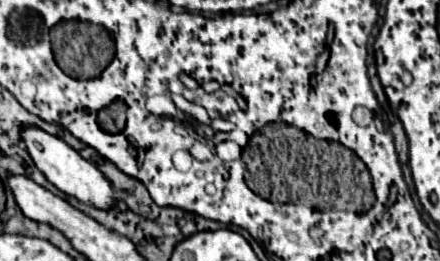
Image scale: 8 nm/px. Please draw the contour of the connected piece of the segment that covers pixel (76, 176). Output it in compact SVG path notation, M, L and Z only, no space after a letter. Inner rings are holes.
M25 125L21 127L21 141L25 143L25 149L29 153L29 157L33 159L35 167L47 177L47 181L51 181L61 193L69 195L69 197L75 197L79 199L81 203L91 203L99 209L109 209L113 207L115 199L111 195L111 185L109 181L101 175L101 171L91 165L89 161L85 161L73 147L69 147L65 141L61 141L59 137L55 135L49 135L45 133L43 129L39 127L31 127L31 125Z

